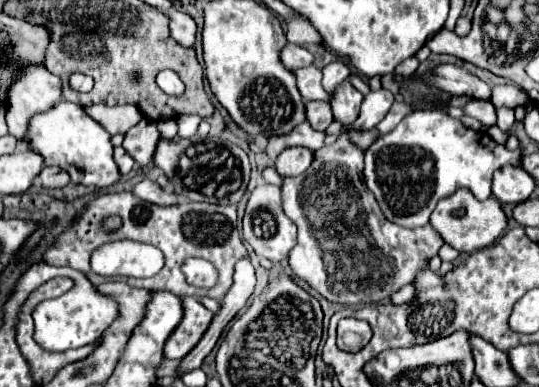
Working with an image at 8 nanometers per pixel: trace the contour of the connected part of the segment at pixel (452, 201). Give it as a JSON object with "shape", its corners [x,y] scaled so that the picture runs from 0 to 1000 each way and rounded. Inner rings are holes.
{"shape":[[[855,486],[844,501],[814,517],[811,537],[800,553],[800,584],[814,599],[826,630],[840,636],[848,651],[881,651],[900,636],[911,636],[941,584],[941,558],[929,543],[929,527],[918,512],[904,512],[889,522],[870,491]]]}

